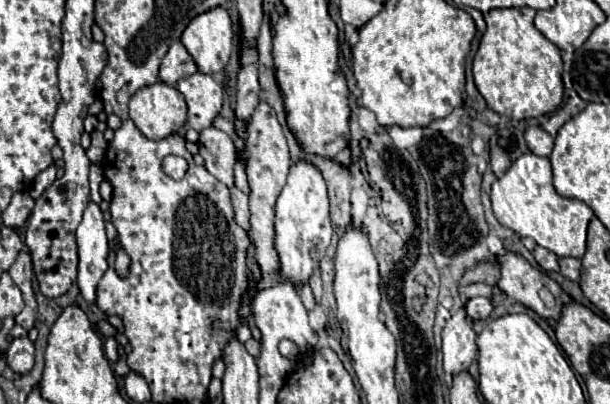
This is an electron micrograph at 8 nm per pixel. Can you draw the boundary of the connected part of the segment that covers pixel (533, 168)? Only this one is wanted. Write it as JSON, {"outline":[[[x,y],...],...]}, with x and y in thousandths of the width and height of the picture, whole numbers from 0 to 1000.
{"outline":[[[874,379],[854,384],[834,423],[808,453],[805,502],[811,537],[851,587],[877,592],[880,606],[907,621],[913,636],[952,641],[959,631],[962,557],[972,522],[949,493],[920,488],[903,458],[903,433],[903,403],[897,389],[880,389]]]}

